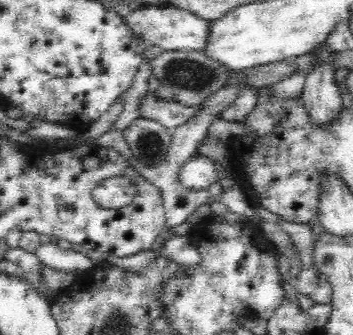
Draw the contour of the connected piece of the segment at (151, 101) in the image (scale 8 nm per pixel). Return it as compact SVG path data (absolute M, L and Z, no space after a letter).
M153 93L147 94L140 106L141 117L158 121L170 132L187 123L188 119L195 118L202 108L202 105L187 107L174 100L158 99Z

